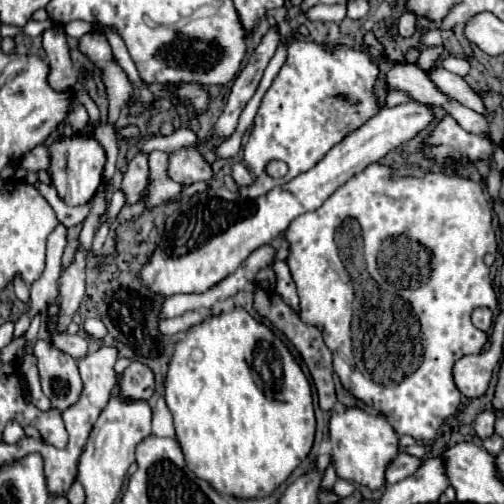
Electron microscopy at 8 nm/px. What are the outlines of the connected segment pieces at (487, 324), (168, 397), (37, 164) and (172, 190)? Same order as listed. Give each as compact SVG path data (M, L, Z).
M475 308L473 310L473 324L479 328L479 330L489 330L493 326L493 312L489 308Z
M243 308L215 314L191 326L185 338L175 344L165 380L165 402L173 414L177 442L187 466L223 496L269 496L307 458L313 446L315 414L307 376L283 340Z
M37 146L35 150L31 150L31 154L27 154L27 158L23 158L23 162L19 162L21 168L39 172L39 170L49 170L51 164L51 156L49 156L49 148L47 146Z
M151 152L149 154L149 188L145 194L145 208L151 210L175 194L179 194L183 186L173 182L167 174L167 154L165 152Z

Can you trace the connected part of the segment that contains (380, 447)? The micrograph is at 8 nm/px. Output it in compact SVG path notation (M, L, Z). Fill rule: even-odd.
M349 406L343 412L335 412L331 416L331 446L333 446L333 464L337 468L337 476L349 482L363 484L371 490L377 490L385 484L383 470L387 462L395 458L399 436L395 434L393 426L383 416L371 416L363 412L359 406Z

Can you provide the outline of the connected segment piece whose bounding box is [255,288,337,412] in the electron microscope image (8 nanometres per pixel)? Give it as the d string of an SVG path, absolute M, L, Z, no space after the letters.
M257 290L255 292L255 310L269 318L291 342L293 346L299 350L299 354L303 356L309 372L311 372L311 378L313 378L313 384L317 388L317 398L319 398L319 408L323 412L329 412L335 408L337 404L337 394L335 394L335 382L333 382L333 366L331 366L331 352L329 348L325 346L323 342L323 336L321 336L321 330L315 328L315 326L307 326L301 322L301 318L275 294L275 292L267 292L267 290Z

